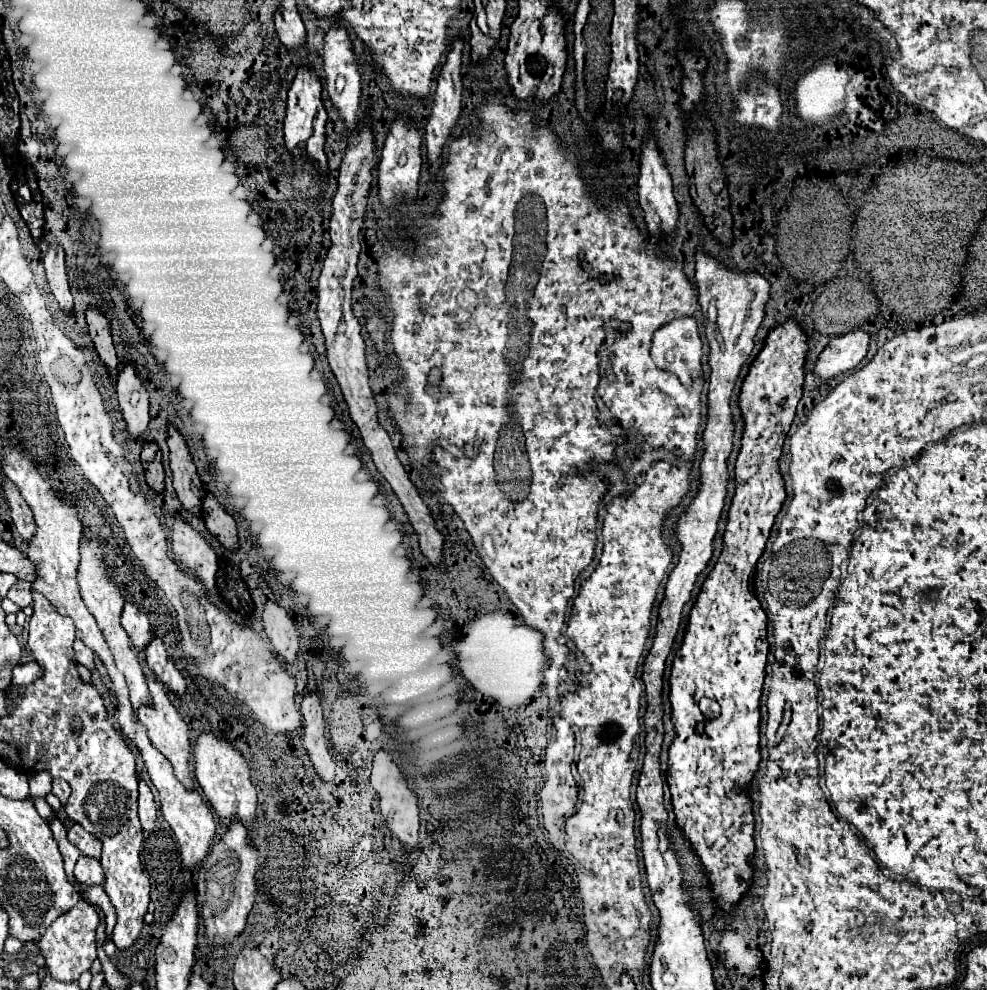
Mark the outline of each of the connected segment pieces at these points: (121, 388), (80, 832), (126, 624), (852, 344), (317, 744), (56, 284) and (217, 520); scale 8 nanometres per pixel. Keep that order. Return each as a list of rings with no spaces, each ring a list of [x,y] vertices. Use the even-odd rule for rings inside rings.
[[[125,366],[125,370],[119,372],[115,388],[127,432],[133,438],[141,438],[149,426],[149,396],[133,366]]]
[[[73,824],[69,828],[69,840],[85,854],[85,856],[91,856],[91,858],[101,858],[101,850],[103,850],[103,844],[99,838],[95,838],[93,834],[85,832],[81,824]]]
[[[127,602],[121,614],[121,626],[133,640],[133,646],[137,652],[143,652],[145,646],[151,642],[151,626],[147,626],[147,618],[141,610],[131,610],[131,604]]]
[[[855,330],[833,338],[819,354],[813,374],[821,380],[829,380],[847,370],[853,370],[865,358],[867,346],[869,334],[863,330]]]
[[[305,696],[301,702],[303,714],[303,746],[313,762],[315,774],[325,780],[333,782],[335,768],[331,764],[331,750],[329,740],[325,738],[325,720],[321,712],[321,704],[315,696]]]
[[[53,244],[49,246],[47,250],[47,256],[45,256],[45,274],[47,274],[47,282],[49,282],[49,288],[55,296],[55,300],[59,302],[61,310],[65,314],[73,314],[73,296],[69,292],[69,282],[67,282],[67,272],[65,272],[65,254],[63,254],[63,248]]]
[[[207,494],[203,500],[203,522],[223,548],[231,552],[239,550],[235,520],[223,510],[223,506],[215,500],[213,494]]]

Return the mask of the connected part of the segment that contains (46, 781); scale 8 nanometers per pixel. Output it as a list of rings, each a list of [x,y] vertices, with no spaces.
[[[39,772],[29,778],[29,798],[45,798],[51,792],[51,776],[47,772]]]

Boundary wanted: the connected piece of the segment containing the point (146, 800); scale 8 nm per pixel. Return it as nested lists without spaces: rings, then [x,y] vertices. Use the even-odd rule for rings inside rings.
[[[139,780],[139,820],[143,830],[153,830],[157,820],[157,806],[153,800],[153,792],[145,784],[145,780]]]

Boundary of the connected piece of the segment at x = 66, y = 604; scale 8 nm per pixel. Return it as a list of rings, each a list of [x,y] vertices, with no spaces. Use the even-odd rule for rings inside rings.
[[[11,446],[3,454],[3,468],[11,482],[17,484],[21,496],[31,506],[37,522],[37,532],[29,544],[29,560],[35,564],[35,582],[31,582],[31,588],[35,592],[41,592],[59,614],[73,618],[75,628],[81,632],[81,640],[103,640],[103,632],[99,632],[99,626],[87,606],[83,604],[79,596],[79,584],[77,584],[77,566],[79,566],[79,546],[81,546],[81,522],[77,518],[77,512],[71,504],[61,500],[57,492],[51,488],[51,484],[37,472],[37,468],[29,462],[29,458],[21,452],[15,452]]]

